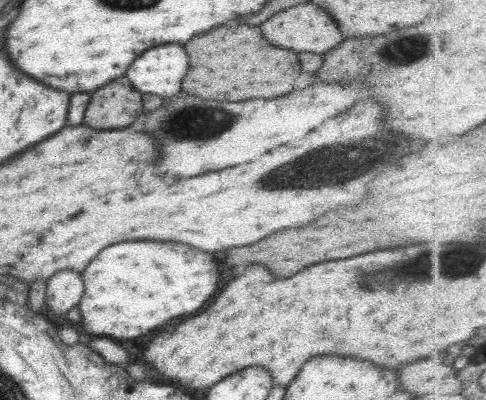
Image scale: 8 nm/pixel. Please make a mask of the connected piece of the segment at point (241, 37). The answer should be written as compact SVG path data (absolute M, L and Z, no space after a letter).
M215 26L205 34L193 36L185 44L185 52L189 56L189 70L187 78L181 82L181 90L197 98L211 98L219 102L239 102L249 98L269 100L291 92L293 82L299 76L297 56L289 50L279 50L267 44L255 26Z

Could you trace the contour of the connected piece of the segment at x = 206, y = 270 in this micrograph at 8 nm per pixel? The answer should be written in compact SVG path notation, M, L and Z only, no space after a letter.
M121 242L103 248L93 262L89 262L80 273L83 280L83 295L77 303L81 323L79 326L89 335L113 336L121 340L137 338L163 322L181 314L195 314L203 302L215 294L219 280L219 266L211 254L175 244L175 242Z

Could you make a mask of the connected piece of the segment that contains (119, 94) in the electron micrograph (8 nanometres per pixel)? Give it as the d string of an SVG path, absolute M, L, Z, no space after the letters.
M117 78L95 90L87 104L83 124L95 130L115 130L129 126L141 114L141 96L127 78Z

